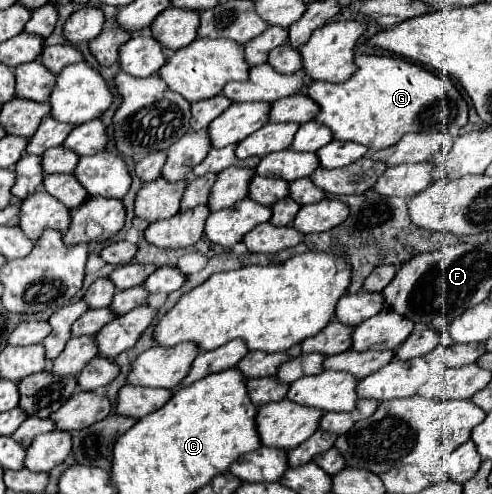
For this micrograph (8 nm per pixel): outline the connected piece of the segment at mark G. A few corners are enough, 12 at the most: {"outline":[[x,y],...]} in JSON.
{"outline":[[357,55],[343,81],[309,85],[317,123],[387,149],[447,131],[445,77]]}

